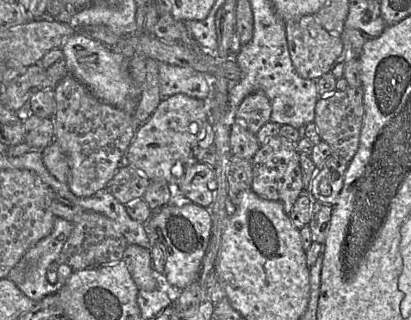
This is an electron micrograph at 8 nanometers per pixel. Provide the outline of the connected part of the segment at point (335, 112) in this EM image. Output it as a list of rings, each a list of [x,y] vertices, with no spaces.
[[[348,87],[345,91],[334,91],[330,95],[318,99],[315,107],[314,123],[321,140],[331,148],[333,155],[342,158],[347,163],[356,154],[365,114],[364,90],[360,87]]]

